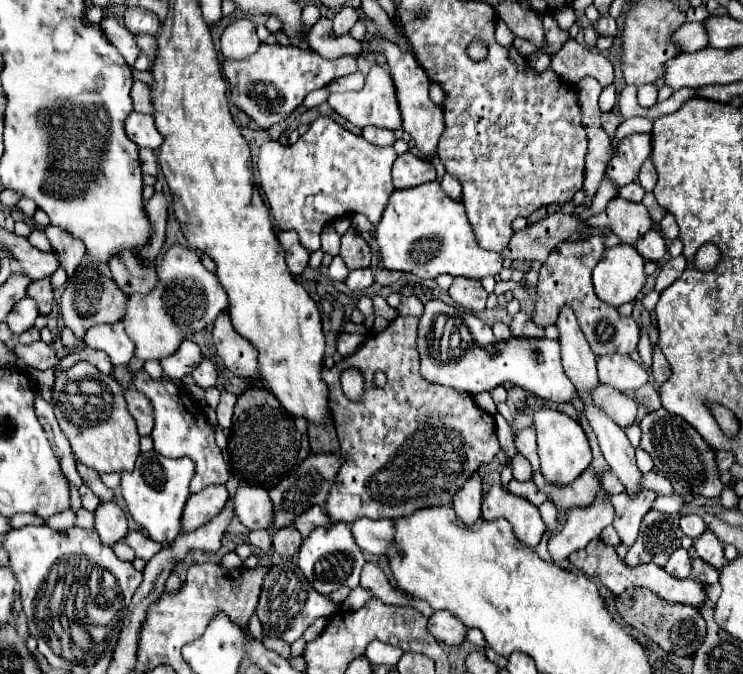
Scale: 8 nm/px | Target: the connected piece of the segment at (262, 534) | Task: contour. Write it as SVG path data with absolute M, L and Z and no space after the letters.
M249 531L249 541L253 547L261 549L261 551L269 551L271 549L271 533L269 531Z

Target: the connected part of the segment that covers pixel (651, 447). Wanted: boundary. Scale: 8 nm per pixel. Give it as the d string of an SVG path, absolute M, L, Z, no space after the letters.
M657 409L647 413L641 419L639 427L643 431L641 447L653 457L655 471L669 477L675 487L685 489L683 493L695 493L709 499L721 495L723 485L715 463L715 451L705 443L705 439L701 439L701 435L689 423L685 423L685 419L665 409Z

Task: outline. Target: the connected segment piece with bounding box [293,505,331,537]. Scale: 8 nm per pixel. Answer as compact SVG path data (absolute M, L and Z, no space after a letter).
M321 505L309 507L309 511L301 513L301 515L293 521L293 525L295 525L295 529L301 533L301 537L307 537L315 527L329 525L329 523L331 523L331 519L327 517L327 513L325 513L325 509L323 509Z

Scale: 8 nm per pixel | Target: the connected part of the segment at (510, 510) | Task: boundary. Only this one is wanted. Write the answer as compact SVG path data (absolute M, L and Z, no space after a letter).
M493 485L487 491L481 513L485 519L505 517L513 525L515 537L529 547L535 547L545 533L545 523L539 515L539 509L527 499L505 491L501 485Z

